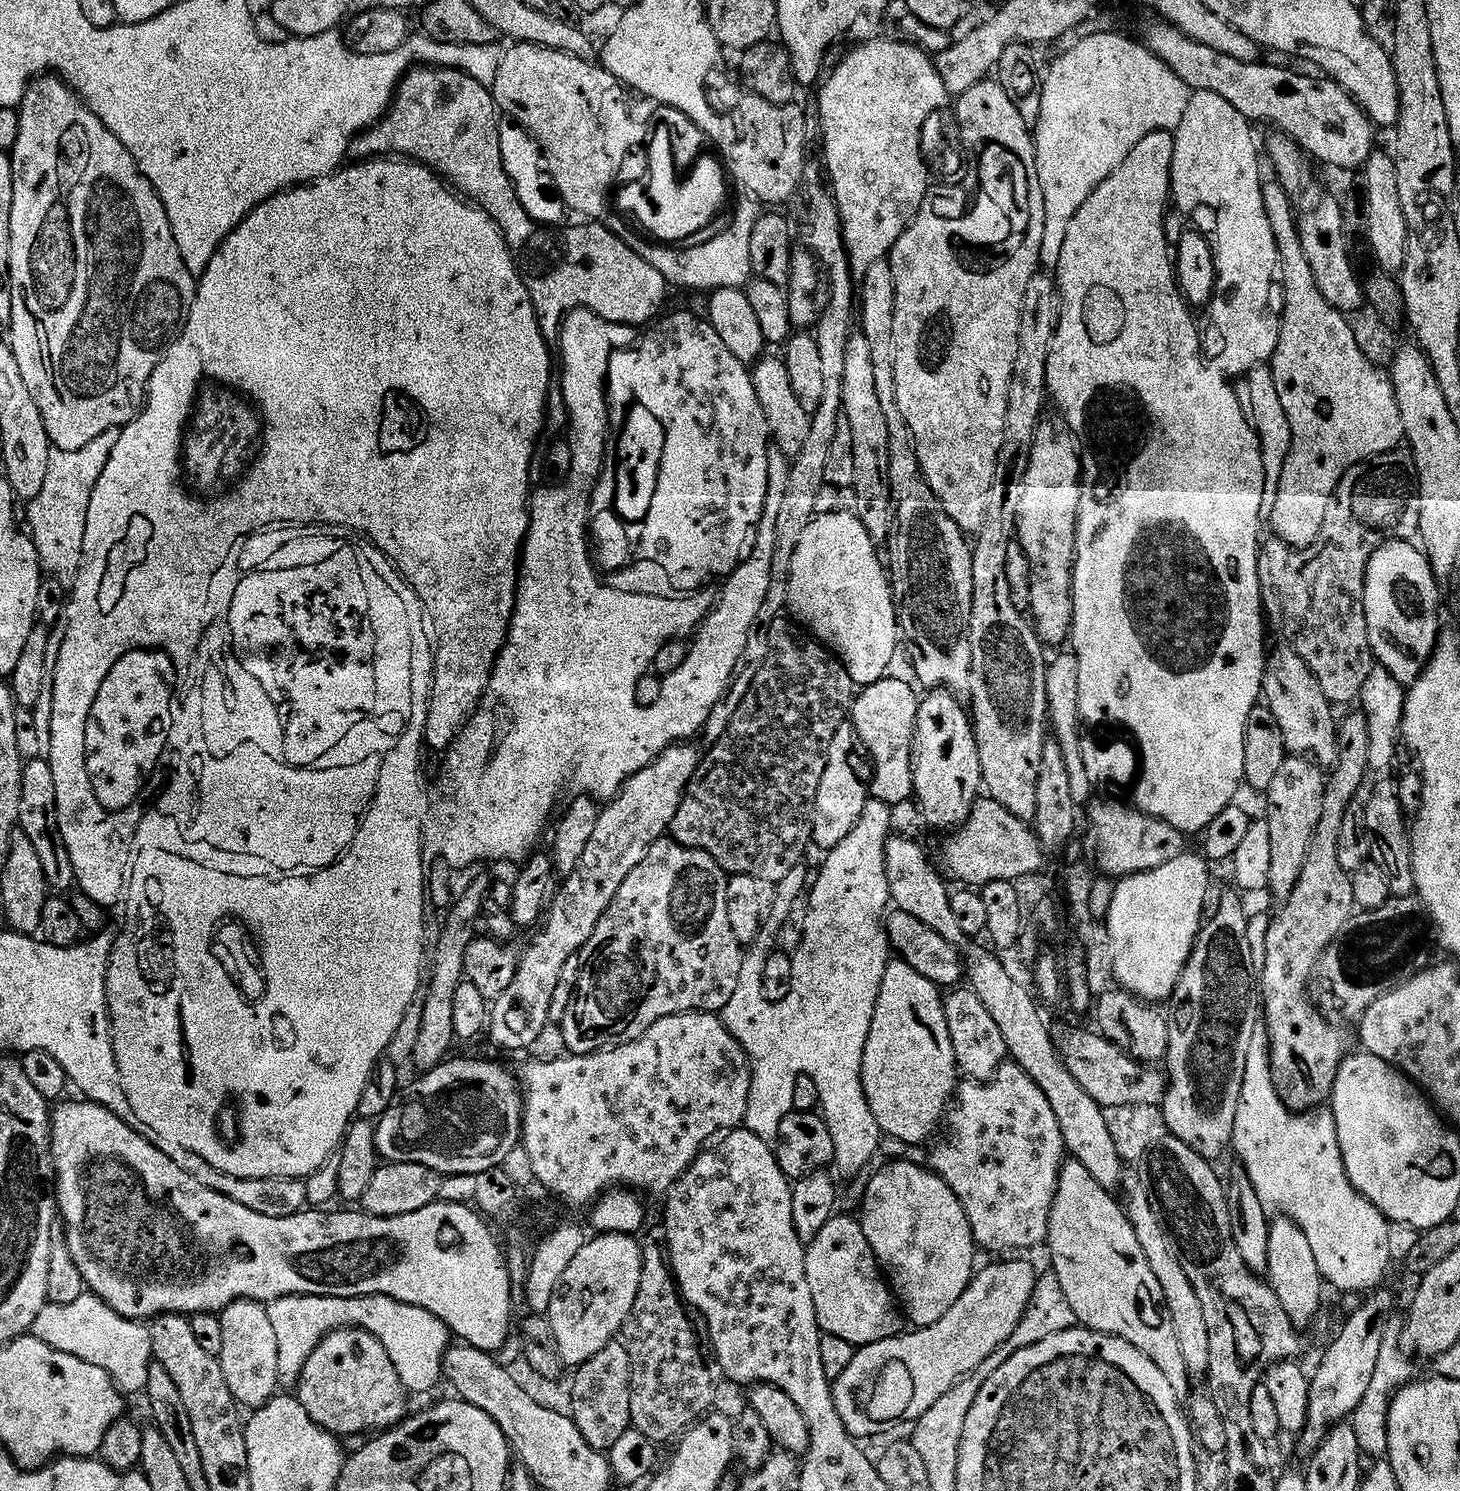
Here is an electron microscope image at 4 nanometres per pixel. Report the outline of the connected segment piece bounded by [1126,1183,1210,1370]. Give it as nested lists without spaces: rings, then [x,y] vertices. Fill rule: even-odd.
[[[1143,1183],[1129,1186],[1126,1213],[1134,1234],[1138,1234],[1138,1246],[1142,1246],[1142,1254],[1146,1254],[1146,1262],[1150,1264],[1150,1270],[1162,1288],[1164,1309],[1170,1314],[1170,1322],[1174,1322],[1178,1350],[1182,1350],[1186,1366],[1189,1370],[1206,1370],[1210,1366],[1210,1338],[1206,1330],[1206,1318],[1202,1314],[1202,1302],[1198,1302],[1198,1294],[1194,1294],[1194,1286],[1190,1286],[1190,1278],[1186,1278],[1186,1270],[1182,1270],[1182,1262],[1178,1262],[1172,1241],[1164,1234],[1164,1227],[1160,1225],[1156,1211],[1148,1201],[1148,1189]]]

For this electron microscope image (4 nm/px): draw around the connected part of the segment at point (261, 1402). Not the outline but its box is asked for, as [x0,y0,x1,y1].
[219,1300,279,1410]

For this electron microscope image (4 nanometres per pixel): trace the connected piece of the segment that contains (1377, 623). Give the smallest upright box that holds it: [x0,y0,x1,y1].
[1364,540,1441,686]

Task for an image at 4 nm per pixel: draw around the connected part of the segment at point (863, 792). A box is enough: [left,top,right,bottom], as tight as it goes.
[812,723,870,854]

